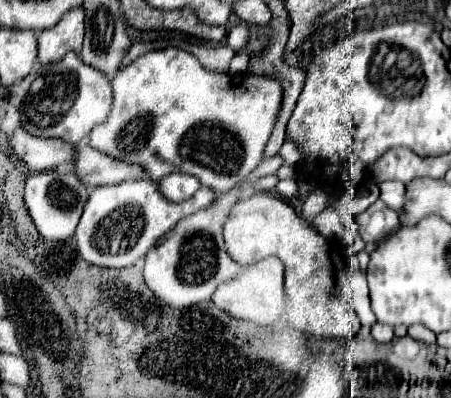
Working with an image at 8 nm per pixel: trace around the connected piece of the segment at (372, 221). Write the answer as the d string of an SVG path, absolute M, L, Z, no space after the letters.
M377 200L373 206L357 216L357 222L361 238L367 244L373 244L385 240L399 226L399 214L391 210L385 202Z

